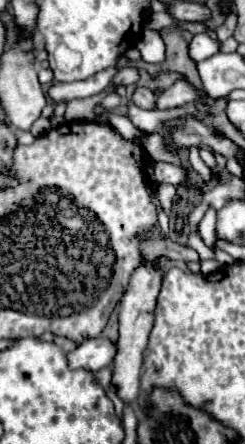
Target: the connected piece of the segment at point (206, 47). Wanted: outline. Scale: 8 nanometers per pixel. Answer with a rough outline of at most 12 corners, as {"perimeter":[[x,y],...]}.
{"perimeter":[[207,33],[195,35],[189,55],[197,63],[221,51],[221,43]]}

